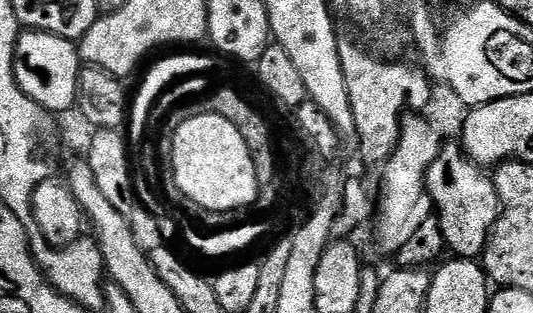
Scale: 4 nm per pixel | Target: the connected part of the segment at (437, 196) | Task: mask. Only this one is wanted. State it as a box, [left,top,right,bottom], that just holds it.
[426,144,499,259]

